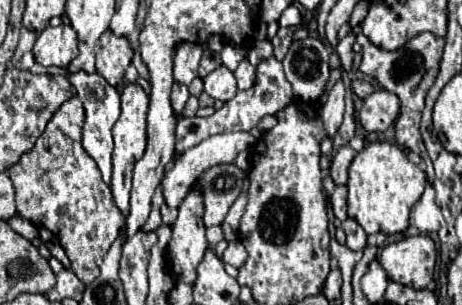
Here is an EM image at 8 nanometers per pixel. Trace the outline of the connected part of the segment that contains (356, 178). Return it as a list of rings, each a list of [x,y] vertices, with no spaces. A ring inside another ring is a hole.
[[[388,142],[368,144],[350,164],[348,170],[348,216],[354,218],[366,234],[398,234],[408,228],[412,206],[420,200],[426,174],[412,164],[406,154]]]

